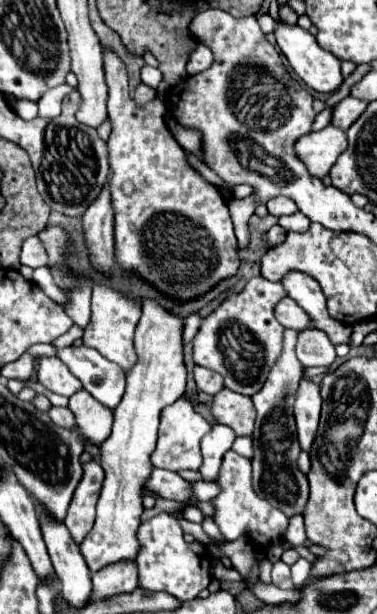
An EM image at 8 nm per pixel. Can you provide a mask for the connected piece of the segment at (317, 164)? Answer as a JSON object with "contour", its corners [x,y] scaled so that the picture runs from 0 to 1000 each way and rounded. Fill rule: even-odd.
{"contour":[[[865,204],[838,217],[817,217],[796,223],[780,236],[785,252],[812,265],[817,279],[833,288],[870,285],[875,272],[923,239],[918,217],[886,204]]]}

